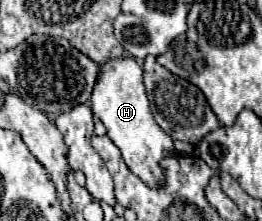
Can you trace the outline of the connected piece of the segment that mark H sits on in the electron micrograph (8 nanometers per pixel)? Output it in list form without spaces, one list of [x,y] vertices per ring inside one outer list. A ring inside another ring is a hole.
[[[133,57],[107,59],[99,67],[99,77],[89,99],[93,115],[101,119],[107,129],[107,137],[119,147],[127,167],[143,179],[147,185],[157,187],[163,179],[163,169],[159,169],[159,159],[173,153],[173,139],[161,131],[161,127],[151,117],[149,101],[143,87],[143,69]]]

